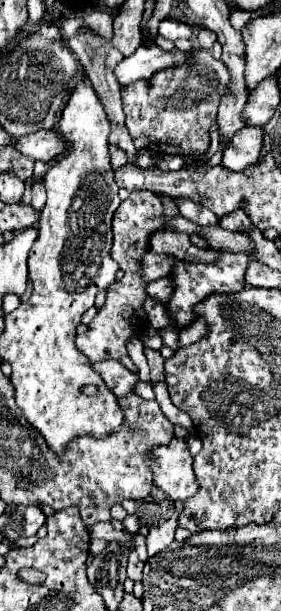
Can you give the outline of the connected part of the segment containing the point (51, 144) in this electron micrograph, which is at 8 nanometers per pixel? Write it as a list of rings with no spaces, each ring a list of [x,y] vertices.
[[[39,131],[17,139],[17,149],[35,161],[49,163],[63,155],[69,145],[57,131]]]

